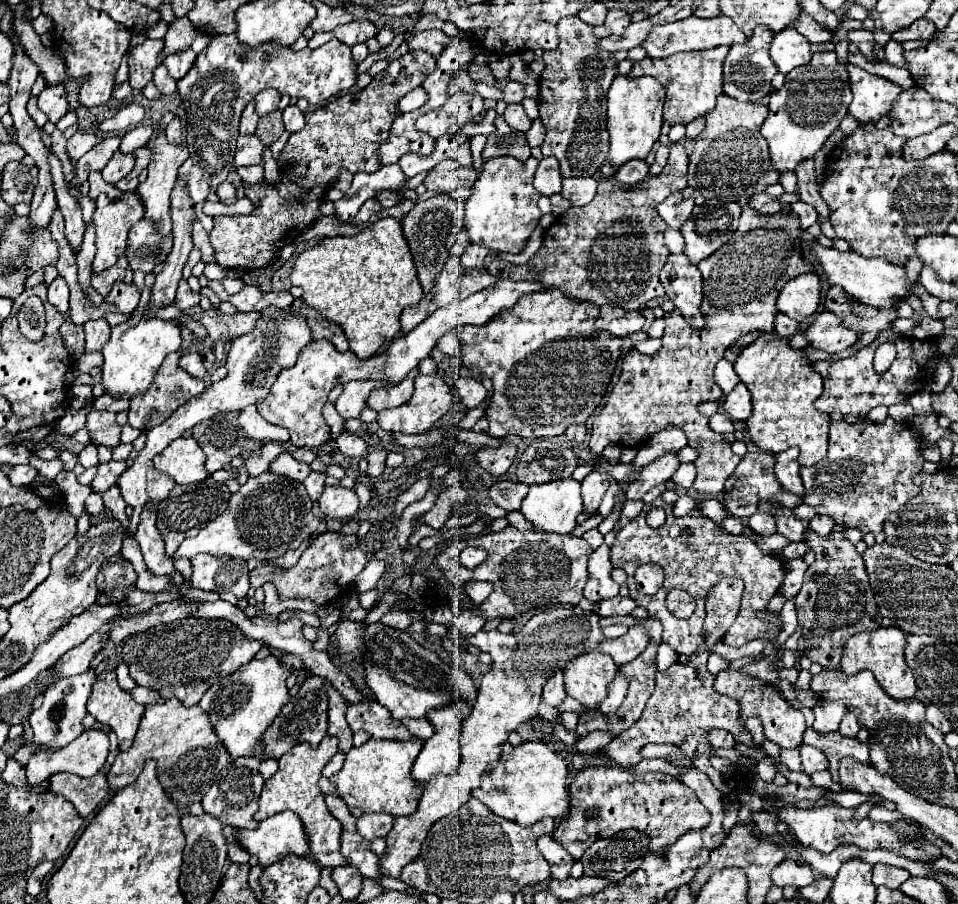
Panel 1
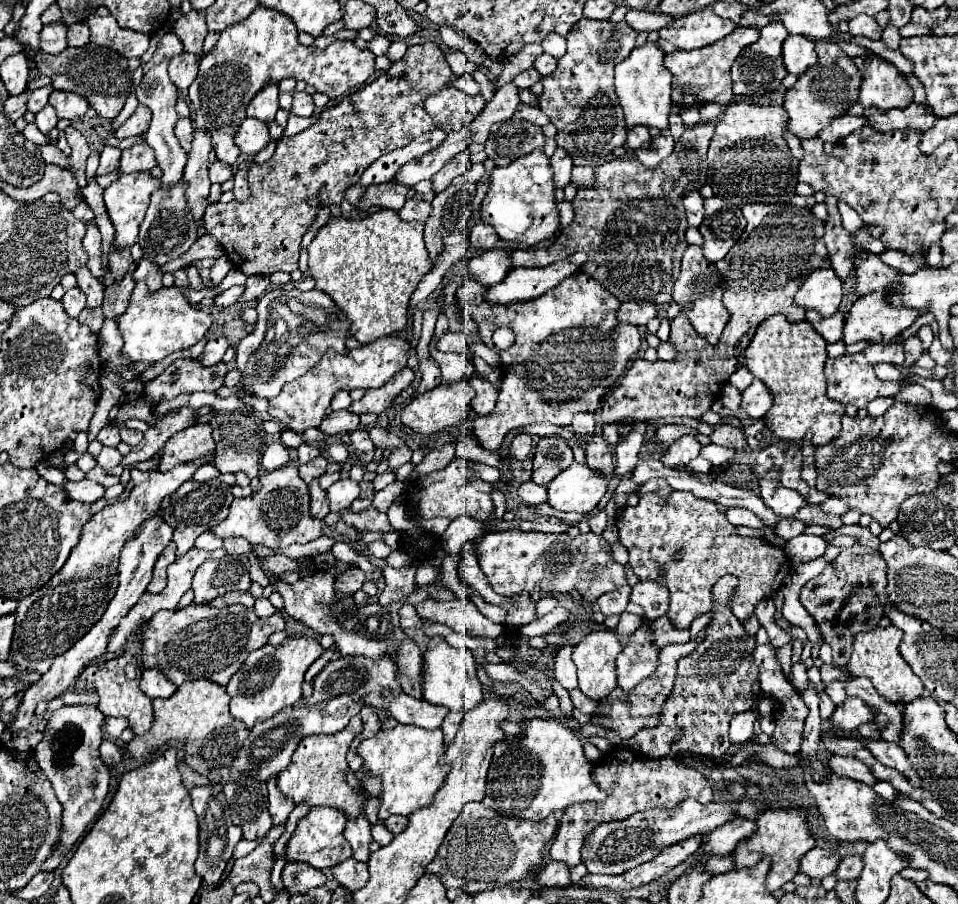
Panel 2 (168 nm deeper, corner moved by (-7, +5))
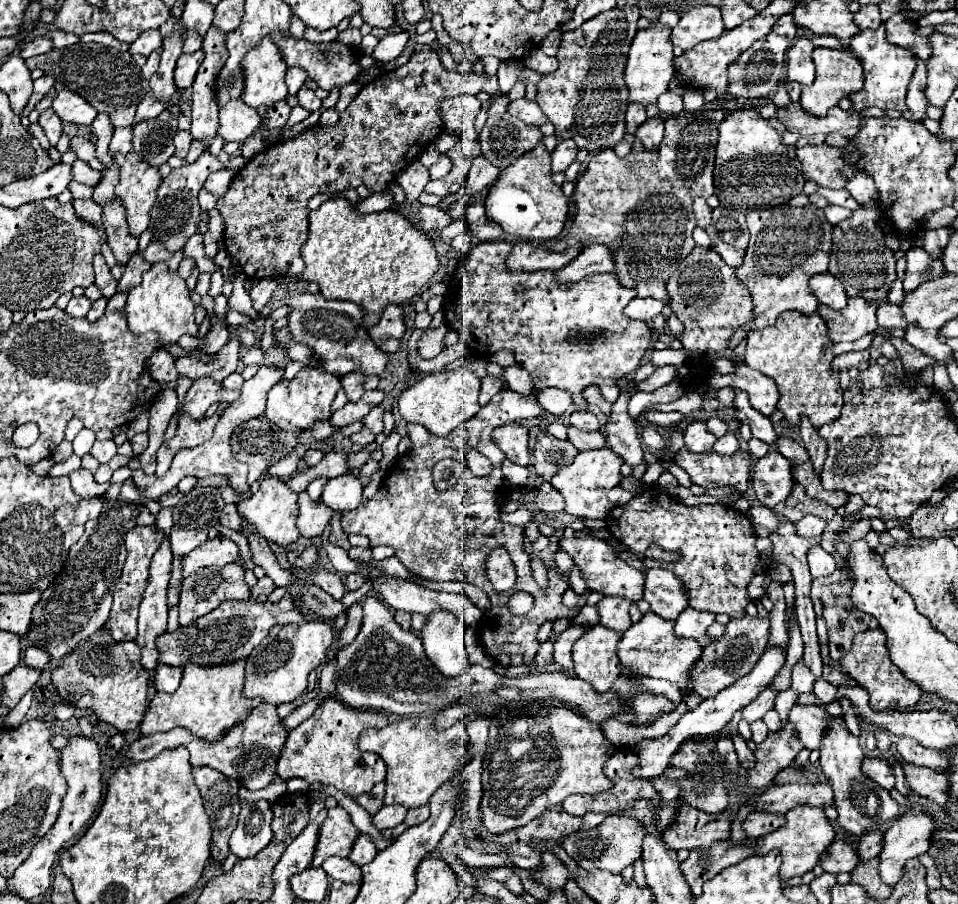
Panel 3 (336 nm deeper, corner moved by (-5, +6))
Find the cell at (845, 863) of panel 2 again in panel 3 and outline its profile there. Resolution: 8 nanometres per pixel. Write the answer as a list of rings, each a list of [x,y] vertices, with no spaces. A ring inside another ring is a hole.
[[[872,829],[868,833],[862,835],[860,845],[858,845],[858,857],[860,861],[868,861],[880,855],[882,849],[882,839],[884,839],[884,831],[882,829]]]

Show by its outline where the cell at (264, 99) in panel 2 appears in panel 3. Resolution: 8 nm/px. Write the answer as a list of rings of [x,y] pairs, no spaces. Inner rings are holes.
[[[264,37],[254,49],[250,49],[240,61],[244,71],[244,91],[242,101],[254,109],[260,105],[272,105],[286,99],[288,87],[284,83],[288,65],[280,55],[280,47],[272,37]]]

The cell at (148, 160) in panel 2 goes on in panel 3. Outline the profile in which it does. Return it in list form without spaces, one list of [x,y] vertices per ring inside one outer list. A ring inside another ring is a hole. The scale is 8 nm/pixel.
[[[180,107],[164,109],[154,119],[134,125],[134,151],[152,167],[160,167],[174,155],[174,135],[178,131]]]

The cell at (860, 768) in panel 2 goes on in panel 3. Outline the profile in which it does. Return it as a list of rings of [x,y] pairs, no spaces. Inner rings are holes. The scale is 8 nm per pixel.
[[[864,759],[864,773],[868,773],[868,777],[872,777],[872,781],[876,781],[880,787],[888,791],[894,789],[896,777],[886,759]]]

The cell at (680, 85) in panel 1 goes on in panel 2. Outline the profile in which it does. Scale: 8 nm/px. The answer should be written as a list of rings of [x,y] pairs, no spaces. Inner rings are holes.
[[[740,26],[738,30],[734,30],[734,34],[728,34],[726,38],[722,38],[722,42],[714,42],[710,46],[704,46],[702,50],[690,50],[690,52],[676,50],[672,54],[666,54],[664,64],[674,76],[672,78],[672,102],[674,102],[674,106],[694,108],[694,106],[702,106],[708,102],[714,102],[718,106],[730,104],[734,98],[732,80],[730,80],[730,66],[734,64],[740,50],[744,46],[752,44],[754,40],[758,40],[758,30],[750,30],[750,28]]]

